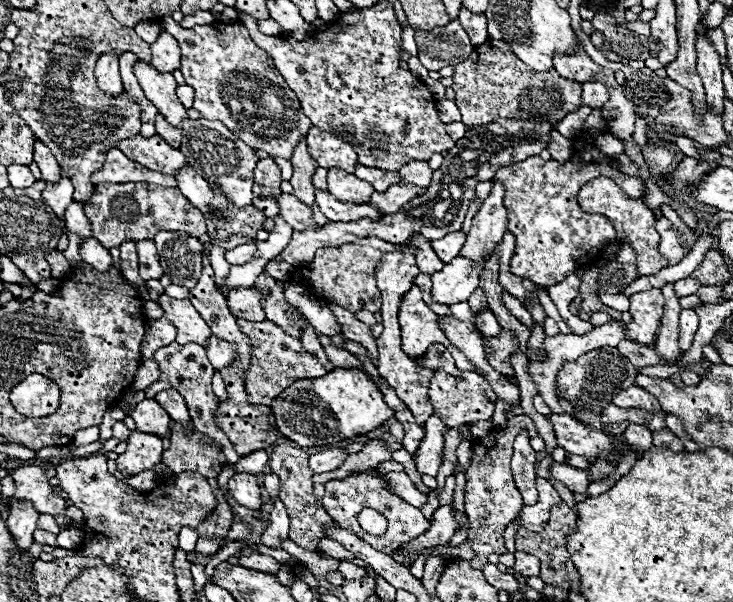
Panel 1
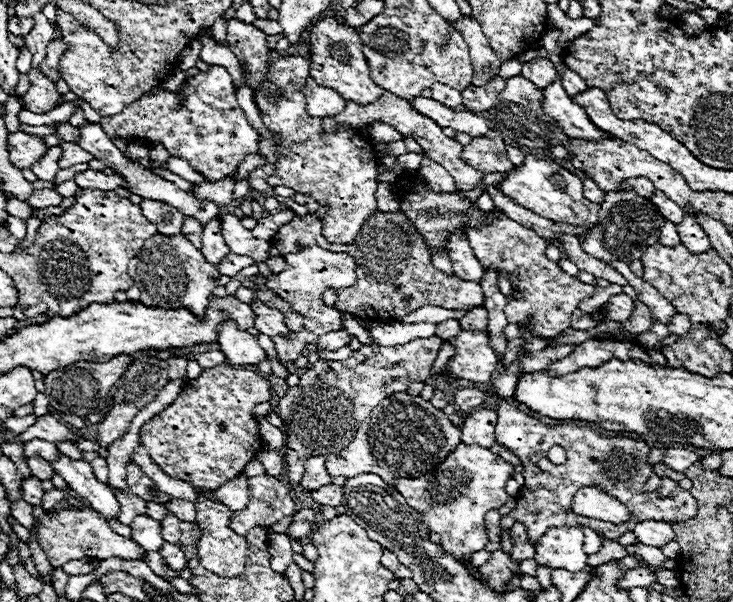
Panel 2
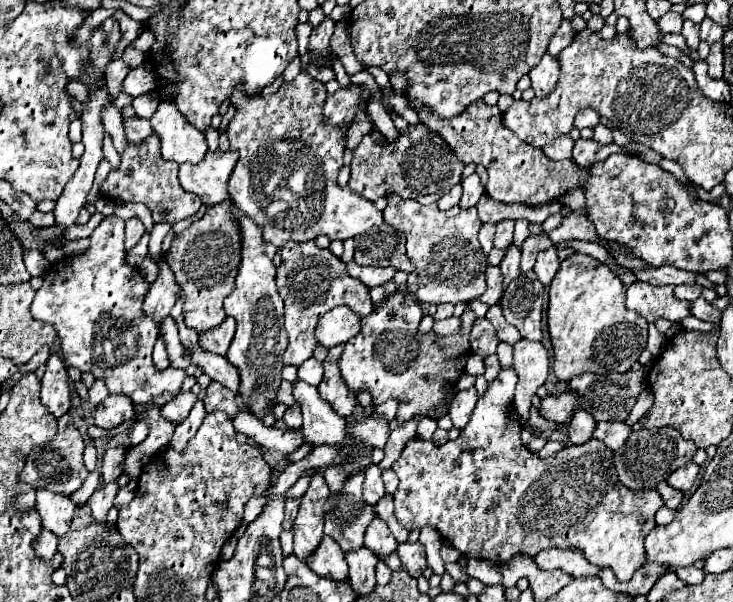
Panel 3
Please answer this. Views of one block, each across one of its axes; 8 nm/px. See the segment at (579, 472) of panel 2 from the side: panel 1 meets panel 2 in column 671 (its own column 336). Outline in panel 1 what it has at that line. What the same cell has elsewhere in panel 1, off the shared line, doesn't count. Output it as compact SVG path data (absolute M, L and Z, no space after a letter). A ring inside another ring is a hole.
M370 468L368 472L358 472L352 476L346 476L342 480L330 480L326 482L326 494L322 498L326 512L332 516L332 520L336 524L340 524L342 528L348 528L352 532L356 532L362 540L366 540L370 546L374 546L376 550L384 552L384 554L392 554L398 546L402 546L408 540L414 540L416 536L424 534L430 528L430 522L422 516L422 512L418 508L412 508L408 502L400 500L398 496L394 496L388 488L388 482L384 480L384 474L374 474L376 468ZM360 508L376 508L380 514L384 514L388 518L388 532L384 536L372 536L368 532L364 532L358 524L358 512Z

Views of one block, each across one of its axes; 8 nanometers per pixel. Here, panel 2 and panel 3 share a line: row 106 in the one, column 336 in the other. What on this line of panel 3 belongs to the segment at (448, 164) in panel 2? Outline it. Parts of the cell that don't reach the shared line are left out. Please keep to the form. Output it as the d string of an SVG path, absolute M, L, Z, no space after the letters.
M344 344L328 350L328 356L324 360L324 382L318 386L318 394L320 398L324 398L324 402L332 404L336 414L348 420L354 414L358 402L352 390L348 390L344 386L344 380L340 378L340 368L338 368L340 350L344 350Z

